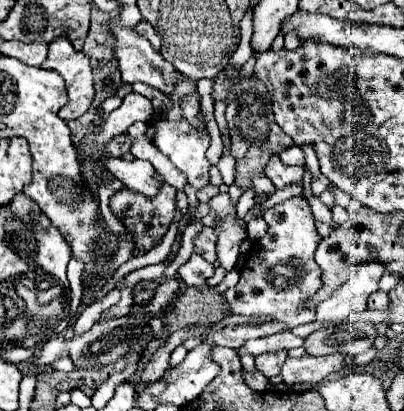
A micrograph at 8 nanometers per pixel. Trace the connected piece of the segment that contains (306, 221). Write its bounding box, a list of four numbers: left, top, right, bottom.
[223,196,323,326]

